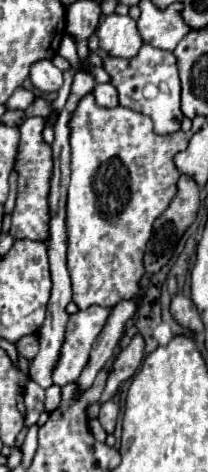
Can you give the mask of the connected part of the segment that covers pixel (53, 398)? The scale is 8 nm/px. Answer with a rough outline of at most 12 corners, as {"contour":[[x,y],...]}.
{"contour":[[60,388],[46,390],[46,412],[54,412],[60,406]]}

